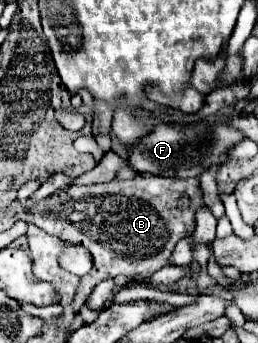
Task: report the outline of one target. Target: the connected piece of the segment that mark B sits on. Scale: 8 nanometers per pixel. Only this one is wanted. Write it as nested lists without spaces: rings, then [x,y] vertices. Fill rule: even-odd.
[[[148,174],[132,180],[112,180],[106,184],[68,186],[40,202],[26,200],[22,220],[26,224],[38,224],[38,228],[50,232],[52,236],[82,244],[90,250],[94,268],[80,280],[72,306],[78,314],[94,286],[106,280],[106,276],[150,276],[162,266],[168,266],[176,242],[194,230],[194,214],[200,206],[204,206],[204,200],[196,178],[172,180]],[[182,196],[192,196],[188,208],[178,206]],[[102,212],[110,212],[110,224],[108,220],[102,220]]]

